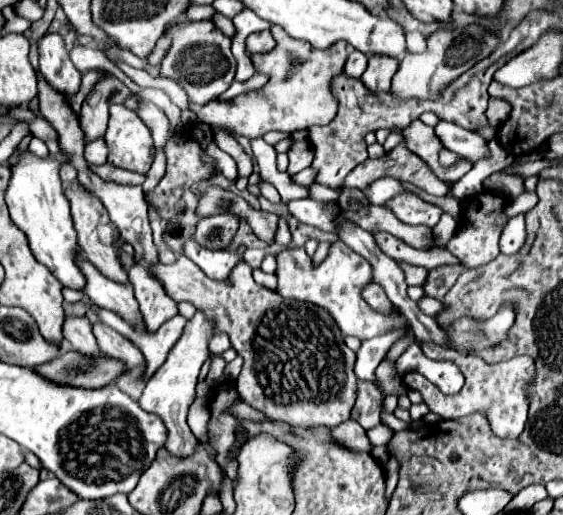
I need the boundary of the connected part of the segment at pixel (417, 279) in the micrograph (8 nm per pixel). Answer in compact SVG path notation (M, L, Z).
M399 263L401 269L405 271L405 277L407 277L407 283L409 285L417 285L417 287L423 287L425 285L425 279L427 279L427 269L423 267L413 267L409 263Z

